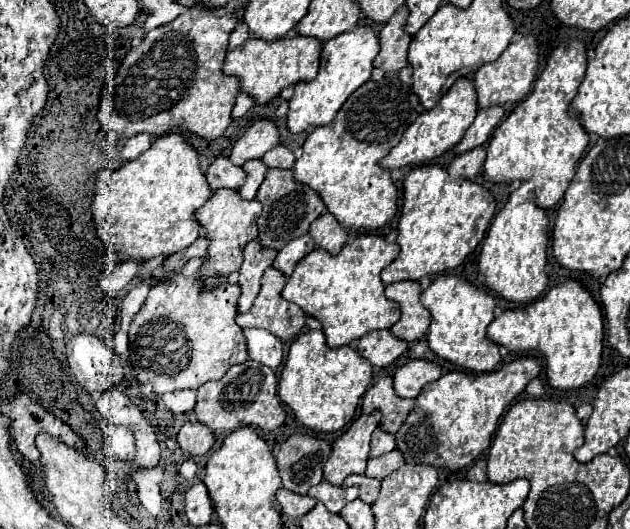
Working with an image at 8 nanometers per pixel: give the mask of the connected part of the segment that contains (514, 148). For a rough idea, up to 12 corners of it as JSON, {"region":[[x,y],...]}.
{"region":[[559,44],[493,132],[485,178],[563,198],[589,144],[571,100],[587,46]]}

